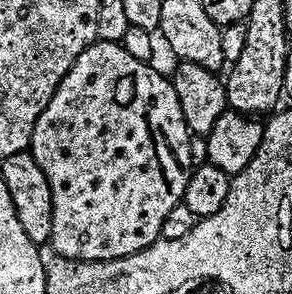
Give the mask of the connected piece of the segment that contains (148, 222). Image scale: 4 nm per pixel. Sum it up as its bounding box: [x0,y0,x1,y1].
[30,41,193,263]

